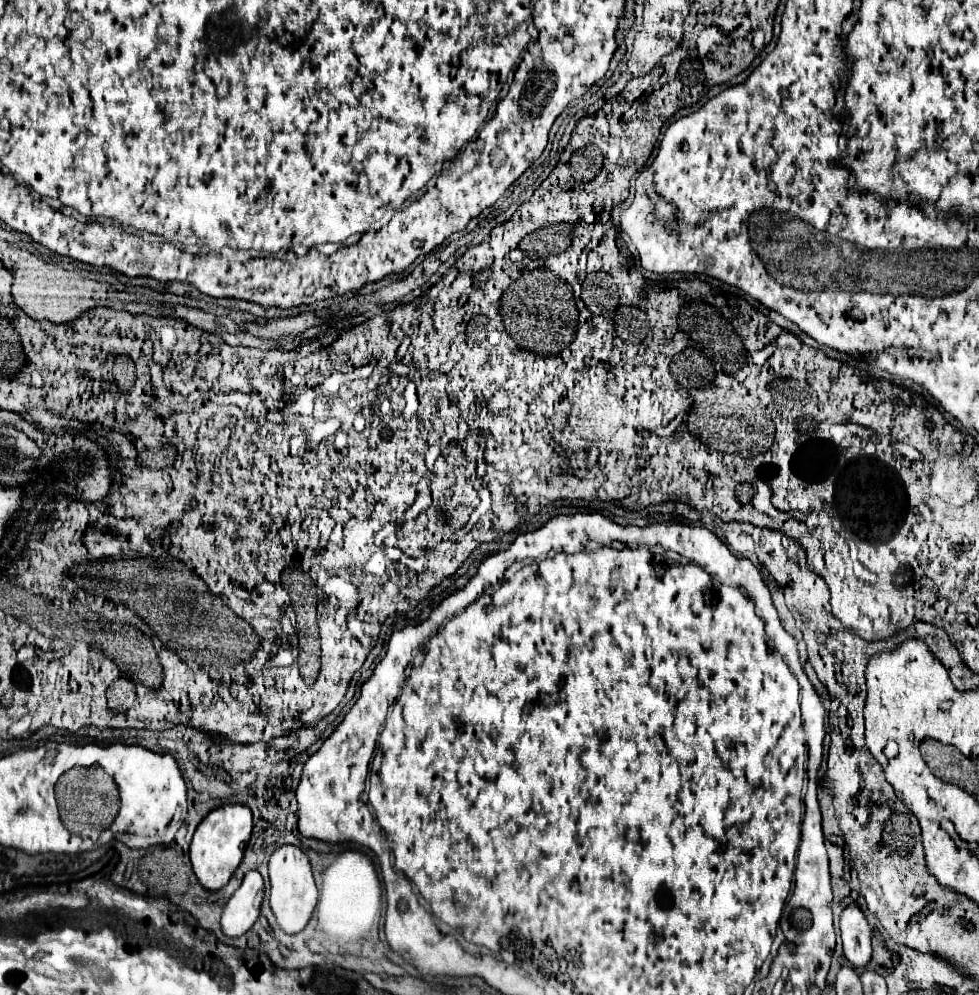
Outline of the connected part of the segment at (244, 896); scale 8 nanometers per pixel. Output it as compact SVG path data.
M249 871L243 877L241 887L227 901L221 915L221 929L227 937L245 935L259 917L259 907L263 901L265 883L259 871Z

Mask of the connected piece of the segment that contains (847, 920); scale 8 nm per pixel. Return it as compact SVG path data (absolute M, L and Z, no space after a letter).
M857 903L841 913L843 953L855 967L865 967L871 961L871 927Z

